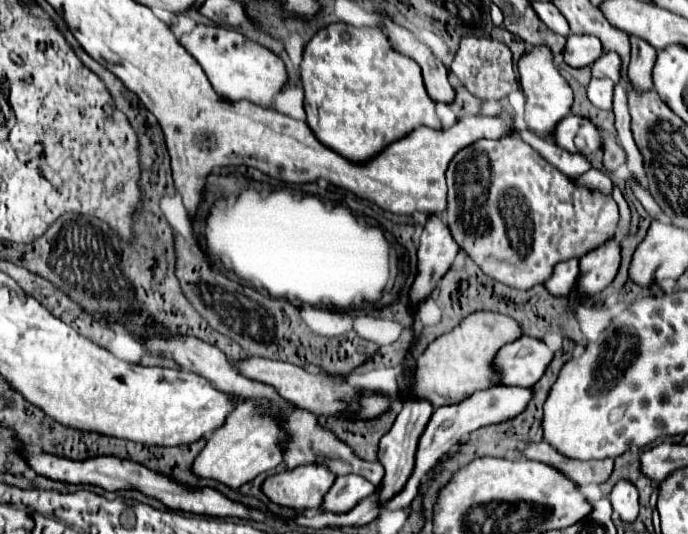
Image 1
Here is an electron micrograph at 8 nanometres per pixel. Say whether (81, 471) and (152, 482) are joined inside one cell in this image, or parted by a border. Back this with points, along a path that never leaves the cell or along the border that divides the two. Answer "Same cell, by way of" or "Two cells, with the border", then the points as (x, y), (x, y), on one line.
Same cell, by way of (102, 478)

